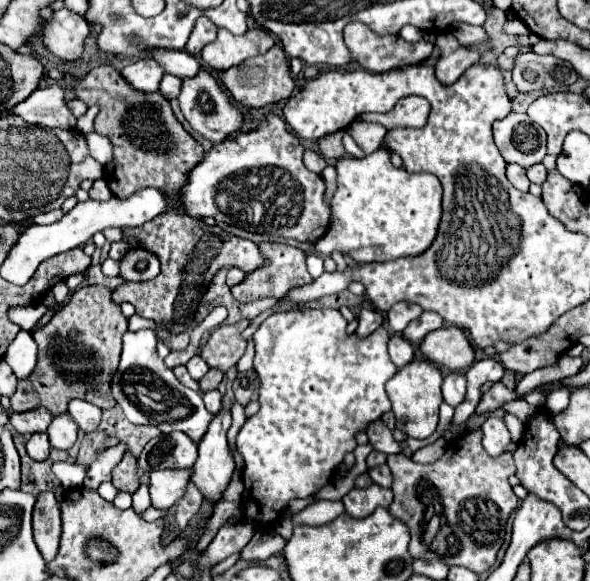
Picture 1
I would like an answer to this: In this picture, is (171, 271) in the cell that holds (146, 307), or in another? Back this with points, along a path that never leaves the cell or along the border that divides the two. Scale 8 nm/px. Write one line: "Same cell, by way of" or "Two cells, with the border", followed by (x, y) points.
Same cell, by way of (159, 285)

